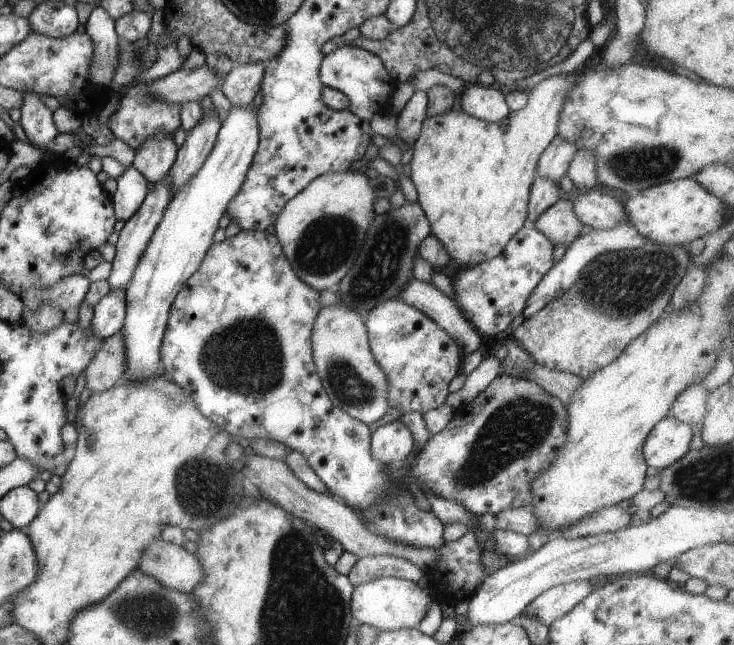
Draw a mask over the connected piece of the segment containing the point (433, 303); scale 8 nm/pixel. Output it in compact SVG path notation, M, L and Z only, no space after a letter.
M410 278L396 299L417 308L444 332L448 332L463 354L479 347L479 332L463 316L454 300L442 294L440 287Z

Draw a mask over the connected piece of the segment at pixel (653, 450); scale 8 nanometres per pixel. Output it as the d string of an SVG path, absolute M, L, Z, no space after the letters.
M664 417L649 430L643 442L642 452L647 467L663 470L689 452L689 443L694 433L693 426Z

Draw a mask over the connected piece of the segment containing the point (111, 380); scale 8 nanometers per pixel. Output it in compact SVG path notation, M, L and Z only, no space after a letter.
M114 333L101 348L93 354L91 362L84 369L85 386L90 394L99 394L109 390L114 386L123 374L123 344L121 344L121 334Z

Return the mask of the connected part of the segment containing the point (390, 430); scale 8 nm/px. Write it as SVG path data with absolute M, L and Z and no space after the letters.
M390 420L370 434L371 456L381 464L398 465L413 448L411 432L400 420Z

